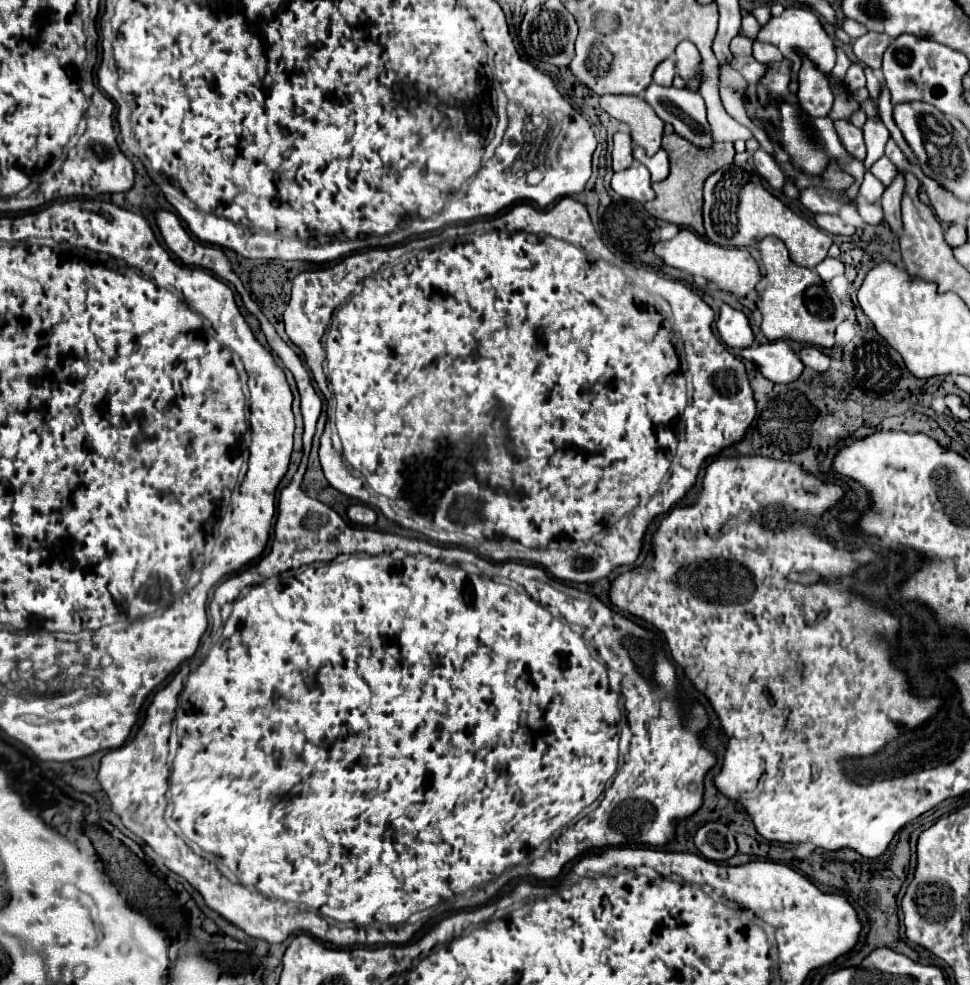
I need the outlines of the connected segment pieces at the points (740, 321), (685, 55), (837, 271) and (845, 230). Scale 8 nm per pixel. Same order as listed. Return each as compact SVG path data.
M721 305L715 325L717 325L721 341L727 347L743 349L743 347L749 347L755 339L753 331L749 327L747 315L743 311L737 311L737 309L729 307L729 305Z
M681 41L675 51L675 61L677 61L677 73L681 73L681 77L685 81L691 81L691 85L687 85L687 89L697 91L695 89L695 73L701 63L697 47L691 41Z
M827 257L825 261L821 261L817 265L817 273L823 281L831 281L835 275L843 275L843 263L839 259L831 259Z
M815 215L815 223L831 235L853 235L855 227L847 225L839 215Z

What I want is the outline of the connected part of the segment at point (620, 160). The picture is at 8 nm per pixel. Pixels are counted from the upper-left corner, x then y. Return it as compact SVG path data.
M615 133L613 135L613 171L621 171L633 165L631 155L631 137L629 133Z

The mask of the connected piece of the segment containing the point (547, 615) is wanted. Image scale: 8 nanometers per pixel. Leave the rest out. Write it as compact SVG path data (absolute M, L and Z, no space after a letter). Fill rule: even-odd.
M155 209L155 211L153 211L153 215L155 215L155 223L157 223L157 227L159 227L159 233L161 233L161 237L163 237L163 241L165 241L165 245L167 245L167 249L169 249L169 251L171 251L171 253L173 253L173 255L175 255L175 257L177 257L177 259L179 259L179 261L181 261L181 263L183 263L183 265L193 265L193 267L203 267L203 269L209 269L209 271L213 271L213 273L215 273L215 275L219 275L219 277L221 277L221 279L225 279L225 281L229 281L229 283L231 283L231 285L235 285L235 289L237 289L237 291L239 291L239 295L241 295L241 299L243 299L243 305L245 305L245 307L247 307L247 311L251 311L251 313L253 313L253 315L255 315L255 317L257 317L257 319L259 319L259 323L261 323L261 331L263 331L263 333L265 333L265 337L267 337L267 343L269 343L269 347L271 347L271 351L273 351L273 353L275 353L275 355L277 355L277 357L279 357L279 359L281 359L281 361L283 361L283 365L285 365L285 367L287 367L287 369L289 369L289 371L291 371L291 375L293 375L293 377L295 377L295 383L297 383L297 389L299 389L299 395L301 395L301 413L302 413L302 417L303 417L303 425L304 425L304 432L303 432L303 436L302 436L302 442L303 442L303 447L302 447L302 458L301 458L301 462L300 462L300 464L299 464L299 467L298 467L298 470L297 470L297 472L296 472L296 473L295 473L295 477L293 477L293 481L291 481L291 483L289 483L289 485L287 485L287 487L285 487L285 489L283 489L283 491L281 491L281 495L279 495L279 511L277 511L277 523L275 523L275 537L273 537L273 543L271 543L271 551L269 551L269 553L267 553L267 555L263 555L263 557L261 557L261 559L259 559L259 563L255 563L255 565L253 565L253 567L249 567L249 569L247 569L247 571L243 571L243 573L239 573L239 575L231 575L231 577L229 577L229 579L225 579L225 581L223 581L223 583L221 583L221 585L219 585L219 587L217 587L217 589L215 589L215 593L214 593L214 595L213 595L213 599L211 599L211 603L210 603L210 605L209 605L209 610L208 610L208 611L209 611L209 614L210 614L210 616L211 616L211 619L212 619L212 624L211 624L211 625L212 625L212 631L217 631L217 630L219 630L219 629L220 629L220 628L221 628L221 627L222 627L222 620L221 620L221 616L220 616L220 611L221 611L221 607L223 607L223 605L225 605L225 603L231 603L231 601L235 601L235 599L236 599L236 598L237 598L237 597L239 597L239 589L243 589L243 591L245 591L245 589L247 589L247 585L257 585L257 587L253 587L253 589L251 589L251 591L249 591L249 593L247 593L247 594L246 594L246 595L245 595L245 597L239 597L239 598L238 598L238 599L237 599L237 601L235 601L235 605L233 605L233 613L231 613L231 617L229 617L229 619L227 619L227 623L225 623L225 625L223 625L223 633L221 633L221 639L219 639L219 641L217 641L217 643L215 643L215 645L213 645L213 649L211 649L211 651L209 651L209 655L207 655L207 657L205 657L205 659L203 659L203 663L201 663L201 665L190 665L190 663L189 663L189 662L190 662L190 661L188 661L188 666L187 666L187 669L186 669L186 670L187 670L187 671L185 671L185 670L183 670L183 671L182 671L182 669L180 669L180 670L179 670L179 673L180 673L180 674L182 674L182 673L183 673L183 675L184 675L184 676L186 676L186 677L179 677L179 673L177 673L177 675L175 675L175 677L177 677L177 679L175 679L175 677L173 677L173 679L171 679L171 681L169 681L169 685L167 685L167 687L163 687L163 689L161 689L161 691L157 691L157 693L155 693L155 697L153 697L153 701L151 701L151 705L149 705L149 709L147 709L147 717L145 717L145 723L143 723L143 725L141 725L141 729L139 729L139 731L137 731L137 735L135 735L135 737L133 737L133 741L129 741L129 743L125 743L125 745L123 745L123 747L119 747L119 749L113 749L113 751L109 751L109 753L107 753L107 755L105 755L105 757L103 757L103 758L102 758L102 759L101 759L101 762L100 762L100 769L99 769L99 781L100 781L100 784L101 784L101 787L102 787L102 789L103 789L103 791L105 791L105 793L107 793L107 797L109 797L109 801L111 801L111 809L113 809L113 811L115 811L115 813L117 813L117 815L119 815L119 817L121 817L121 821L122 821L122 823L123 823L123 825L125 825L125 827L127 827L127 829L129 829L129 831L131 831L131 833L135 833L135 835L137 835L137 837L141 837L141 839L143 839L143 841L145 841L145 843L147 843L147 845L149 845L149 847L153 847L153 851L157 851L157 853L159 853L159 855L161 855L161 857L163 857L163 859L164 859L164 864L165 864L165 867L167 867L167 869L169 869L169 870L170 870L170 871L173 871L173 873L177 873L177 875L179 875L179 877L187 877L187 883L191 883L191 885L193 885L193 887L195 887L195 889L197 889L197 891L199 891L199 893L201 893L201 895L203 895L203 899L205 899L205 903L207 903L207 905L209 905L209 909L213 909L213 911L215 911L215 913L219 913L219 915L221 915L221 917L225 917L225 919L227 919L227 921L231 921L231 923L233 923L233 925L237 925L237 927L241 927L241 929L243 929L243 931L245 931L245 933L249 933L249 935L251 935L251 937L255 937L255 939L263 939L263 941L267 941L267 943L281 943L281 941L285 941L285 939L287 939L287 937L289 937L289 935L292 935L292 934L295 934L295 933L298 933L298 932L305 932L305 933L308 933L308 934L310 934L310 935L312 935L312 936L313 936L313 937L314 937L314 938L316 938L316 939L317 939L317 940L320 940L320 941L321 941L321 942L323 942L323 943L333 943L333 945L341 945L341 947L343 947L343 945L353 945L353 943L365 943L365 945L371 945L371 943L407 943L407 941L409 941L409 939L411 939L411 937L413 937L413 933L415 933L415 931L417 931L417 929L415 929L415 927L413 927L413 925L403 925L403 923L405 923L405 921L407 921L407 917L409 917L409 915L413 915L413 913L417 913L417 911L423 911L423 909L429 909L429 907L433 907L433 905L437 905L437 903L443 903L443 901L447 901L447 899L451 899L451 897L455 897L455 895L459 895L459 893L463 893L463 891L467 891L467 889L473 889L473 887L481 887L481 885L483 885L483 883L487 883L487 881L491 881L491 879L493 879L493 877L495 877L495 881L491 881L491 883L487 883L487 885L485 885L485 887L481 887L481 889L477 889L477 891L475 891L475 893L473 893L473 905L477 905L477 903L485 903L485 901L487 901L487 899L491 899L491 895L493 895L493 893L497 893L497 891L499 891L499 889L501 889L501 887L503 887L503 883L507 883L507 881L509 881L509 879L513 879L513 877L519 877L519 875L535 875L535 877L541 877L541 879L549 879L549 877L555 877L555 875L559 875L559 871L561 871L561 867L563 867L563 865L565 865L565 863L569 863L569 861L573 861L573 859L575 859L575 857L579 857L579 855L583 855L583 853L587 853L587 849L595 849L595 847L609 847L609 845L613 845L613 847L637 847L637 845L665 845L665 843L667 843L667 841L671 841L671 839L673 839L673 835L675 835L675 827L673 827L673 825L675 825L675 823L677 823L677 821L679 821L679 819L685 819L685 817L689 817L689 815L693 815L693 813L695 813L695 811L697 811L697 809L699 809L699 807L701 807L701 803L703 803L703 777L705 777L705 773L707 773L707 771L709 771L709 769L711 769L711 767L713 767L713 765L715 765L715 757L713 757L713 755L711 755L711 751L707 751L707 749L705 749L705 747L703 747L703 745L701 745L701 739L699 739L699 731L703 731L703 729L705 729L705 727L707 727L707 711L705 711L705 709L703 709L703 707L701 707L701 705L699 705L699 703L695 703L695 705L693 705L693 707L691 707L691 711L689 711L689 717L687 717L687 721L683 721L683 719L681 719L681 713L679 713L679 707L677 707L677 695L679 695L679 691L677 691L677 675L675 675L675 665L673 665L673 663L671 663L671 661L667 661L667 659L665 659L665 655L663 655L663 651L657 651L657 657L655 657L655 669L653 669L653 675L651 675L651 677L643 677L643 675L641 675L641 673L639 673L639 671L637 671L637 667L635 667L635 663L633 663L633 661L631 661L631 651L629 651L629 649L627 649L627 643L625 643L625 641L623 641L623 639L625 639L625 637L627 637L627 635L635 635L635 637L641 637L641 639L645 639L645 637L651 637L651 633L649 633L649 631L645 631L645 629L641 629L641 627L639 627L639 625L635 625L635 623L631 623L631 621L629 621L629 619L625 619L625 617L621 617L621 615L619 615L619 613L615 613L615 611L611 611L611 609L609 609L609 607L607 607L607 605L603 605L603 603L601 603L601 601L599 601L599 599L597 599L597 597L593 597L593 595L589 595L589 593L583 593L583 591L577 591L577 589L571 589L571 587L565 587L565 585L561 585L561 583L555 583L555 581L553 581L553 579L551 579L551 577L549 577L549 575L547 575L547 573L545 573L545 571L543 571L543 569L541 569L541 567L539 567L539 566L536 566L536 565L526 565L526 564L522 564L522 563L520 563L520 562L515 562L515 561L505 561L505 562L501 562L501 563L500 563L500 562L495 562L495 561L490 561L490 560L487 560L487 559L484 559L484 558L483 558L483 557L480 557L480 556L479 556L479 555L476 555L476 553L475 553L475 552L473 552L473 551L469 551L469 549L465 549L465 547L445 547L445 546L437 546L437 545L431 545L431 543L429 543L429 541L425 541L425 539L415 539L415 537L403 537L403 535L395 535L395 533L381 533L381 531L378 531L378 530L376 530L376 529L373 529L373 528L370 528L370 527L355 527L355 526L354 526L354 525L352 525L352 524L347 524L347 522L346 522L346 521L343 521L343 519L341 519L341 517L339 517L339 513L337 513L337 511L333 511L333 509L331 509L331 507L327 507L327 505L325 505L325 503L321 503L321 501L317 501L317 499L311 499L311 497L309 497L309 495L307 495L307 494L306 494L306 493L305 493L305 492L304 492L304 491L303 491L303 489L302 489L302 488L301 488L301 484L302 484L302 481L303 481L303 477L304 477L304 474L305 474L305 472L306 472L306 470L307 470L307 468L308 468L308 460L309 460L309 456L310 456L310 452L311 452L311 449L312 449L312 442L313 442L313 435L315 435L315 425L317 425L317 419L319 419L319 415L321 415L321 399L319 399L319 395L317 395L317 393L316 393L316 391L313 391L313 385L311 385L311 379L309 379L309 373L307 373L307 369L305 369L305 367L303 367L303 363L301 363L301 359L299 359L299 357L297 357L297 355L295 355L295 351L293 351L293 349L291 349L291 347L289 347L289 345L287 345L287 343L285 343L285 341L283 341L283 339L281 339L281 337L279 337L279 335L277 335L277 333L275 333L275 329L273 329L273 325L271 325L271 323L269 323L269 321L267 321L267 317L265 317L265 315L263 315L263 313L261 313L261 311L259 311L259 307L257 307L257 305L255 305L255 301L253 301L253 299L251 299L251 297L249 297L249 293L247 293L247 291L245 291L245 287L243 287L243 283L241 283L241 279L239 279L239 277L237 277L237 275L235 275L235 273L233 273L233 269L231 269L231 265L229 265L229 259L227 259L227 257L225 257L225 253L223 253L223 251L221 251L221 249L219 249L219 247L209 247L209 245L203 245L203 243L199 243L199 241L197 241L197 239L193 239L193 237L191 237L191 235L189 235L189 233L187 233L187 231L185 231L185 229L183 229L183 225L181 225L181 221L179 221L179 217L177 217L177 215L175 215L175 213L171 213L171 211L167 211L167 209ZM395 549L401 549L401 551L403 551L403 553L411 553L411 555L405 555L405 557L395 557L395 555L391 555L391 553L395 553ZM547 607L555 607L555 609L557 609L557 611L559 611L559 615L561 615L561 617L563 617L563 619L565 619L565 617L567 617L567 619L569 619L569 623L575 623L575 625L581 625L581 627L583 627L583 629L585 629L585 635L577 635L577 633L575 633L575 631L571 631L571 627L569 627L569 625L567 625L567 621L561 621L561 619L559 619L559 617L557 617L557 615L553 615L553 613L551 613L551 611L553 611L553 609L547 609ZM583 637L585 637L585 639L587 639L587 641L589 641L589 643L591 643L591 645L593 645L593 647L595 647L595 649L597 649L597 653L599 653L599 658L598 658L598 660L599 660L599 661L600 661L600 662L602 662L602 663L599 663L599 661L597 661L597 658L596 658L596 659L593 659L593 657L591 657L591 656L592 656L592 655L591 655L591 653L589 653L589 652L590 652L590 650L589 650L589 649L587 649L587 645L585 645L585 641L583 641ZM609 669L610 669L610 670L613 670L613 671L616 671L616 672L618 672L618 673L621 673L621 675L623 675L623 681L621 681L621 684L620 684L620 692L617 692L617 693L619 693L619 695L620 695L620 697L621 697L621 695L623 695L623 701L625 701L625 715L624 715L624 712L623 712L623 707L624 707L624 704L623 704L623 702L622 702L622 700L621 700L621 699L620 699L620 698L619 698L619 697L617 697L617 695L615 695L615 691L611 691L611 687L609 687L609 676L608 676L608 681L607 681L607 675L608 675L608 670L609 670ZM623 717L627 717L627 723L629 723L629 729L631 729L631 733L633 733L633 737L631 737L631 745L629 745L629 753L627 753L627 755L625 755L625 763L620 763L620 756L619 756L619 759L618 759L618 769L617 769L617 755L620 755L620 754L619 754L619 749L617 749L617 747L619 747L619 735L621 735L621 727L619 727L619 721L622 721L622 718L623 718ZM176 719L177 719L177 727L175 727L175 730L176 730L176 732L175 732L175 731L174 731L174 730L173 730L173 728L172 728L172 729L171 729L171 725L173 725L173 724L174 724L174 725L175 725L175 724L176 724L176 723L175 723L175 721L176 721ZM167 789L168 789L168 791L171 791L171 793L173 793L173 799L172 799L172 800L171 800L171 801L170 801L170 802L169 802L169 804L168 804L168 806L167 806L167 799L165 799L165 793L167 793ZM603 789L605 789L605 790L606 790L606 789L607 789L607 793L605 793L605 799L603 799L603 801L601 801L601 803L599 803L599 807L597 807L597 809L595 809L595 811L593 811L593 813L589 813L589 815L585 815L585 817L583 817L583 819L579 819L579 821L577 821L577 823L573 823L573 825L569 825L569 823L571 823L571 821L573 821L573 817L575 817L575 815L577 815L577 813L581 813L581 809L583 809L583 807L587 807L587 805L591 805L591 803L593 803L593 801L595 801L595 799L597 799L597 797L599 797L599 795L601 795L601 793L604 793L604 792L603 792ZM557 831L561 831L561 835L559 835L559 837L557 837L557 839L553 839L553 841L551 841L551 843L549 843L549 847L547 847L547 851L545 851L545 853L543 853L543 857L541 857L541 859L535 859L535 861L531 861L531 863L527 863L527 861L523 861L523 859L525 859L525 857L527 857L527 851L529 851L529 849L531 849L531 847L533 847L533 849L535 849L535 847L539 847L539 845L541 845L541 839L543 839L543 841L545 841L545 839L549 839L549 837L551 837L551 835L553 835L553 833L557 833ZM369 923L385 923L385 925L391 925L391 929L369 929L369 927L367 927L367 925L369 925Z

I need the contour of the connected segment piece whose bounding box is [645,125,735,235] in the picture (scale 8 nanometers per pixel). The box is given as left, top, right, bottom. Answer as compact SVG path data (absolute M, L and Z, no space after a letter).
M665 125L661 147L669 153L671 171L669 171L669 177L665 181L653 183L653 189L655 189L657 197L653 201L645 203L645 209L661 221L675 223L675 225L681 225L681 227L691 227L699 235L705 235L703 217L701 217L701 211L703 211L703 183L711 173L715 173L721 167L733 163L733 157L735 157L733 143L715 143L711 149L699 149L699 147L691 145L689 141L685 141L683 137L679 137L677 133L673 133L671 125Z

